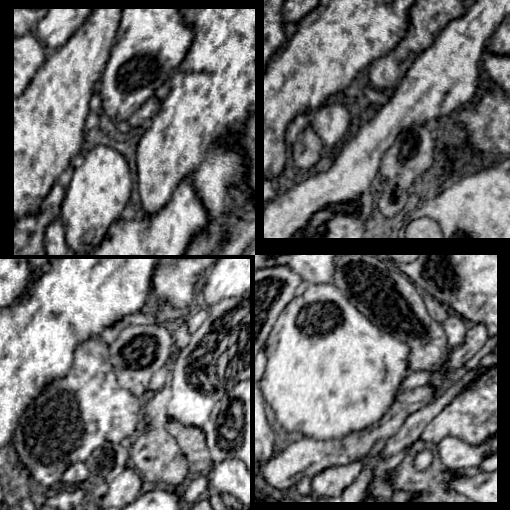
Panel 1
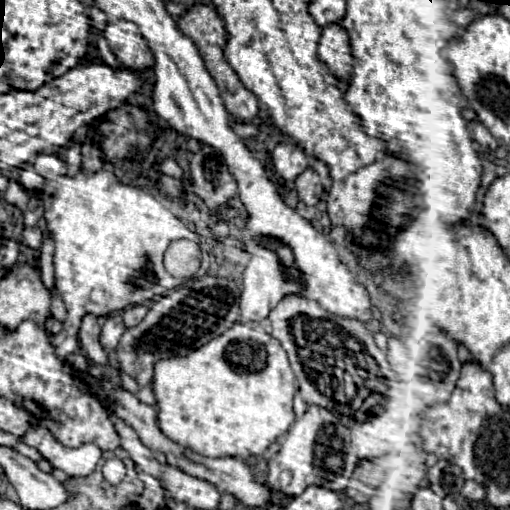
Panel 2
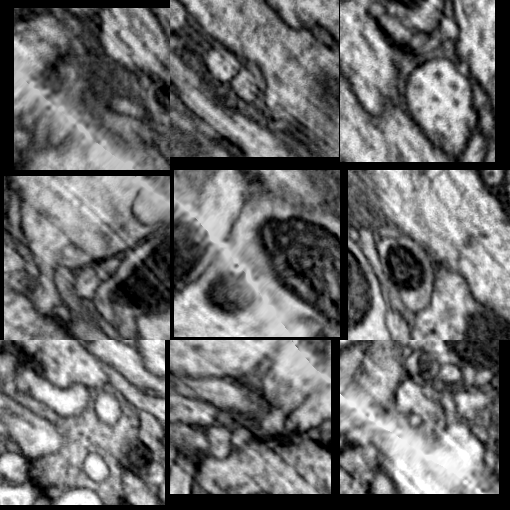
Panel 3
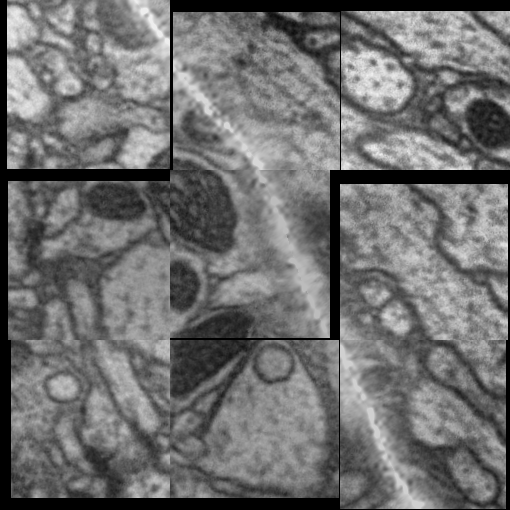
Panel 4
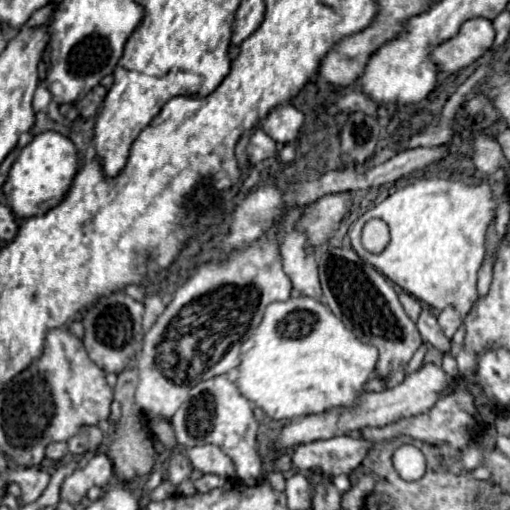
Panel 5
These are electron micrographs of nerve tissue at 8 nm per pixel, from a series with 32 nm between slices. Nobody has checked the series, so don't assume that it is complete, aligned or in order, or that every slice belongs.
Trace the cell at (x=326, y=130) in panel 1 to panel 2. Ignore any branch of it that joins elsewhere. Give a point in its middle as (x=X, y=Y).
(x=289, y=162)

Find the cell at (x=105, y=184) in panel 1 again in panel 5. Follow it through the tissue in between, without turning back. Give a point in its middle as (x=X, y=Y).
(x=40, y=179)

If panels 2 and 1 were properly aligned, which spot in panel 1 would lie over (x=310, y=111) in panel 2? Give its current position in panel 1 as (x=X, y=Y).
(x=317, y=64)

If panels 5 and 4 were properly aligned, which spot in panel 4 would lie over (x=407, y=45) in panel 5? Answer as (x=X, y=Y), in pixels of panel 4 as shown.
(x=468, y=423)

